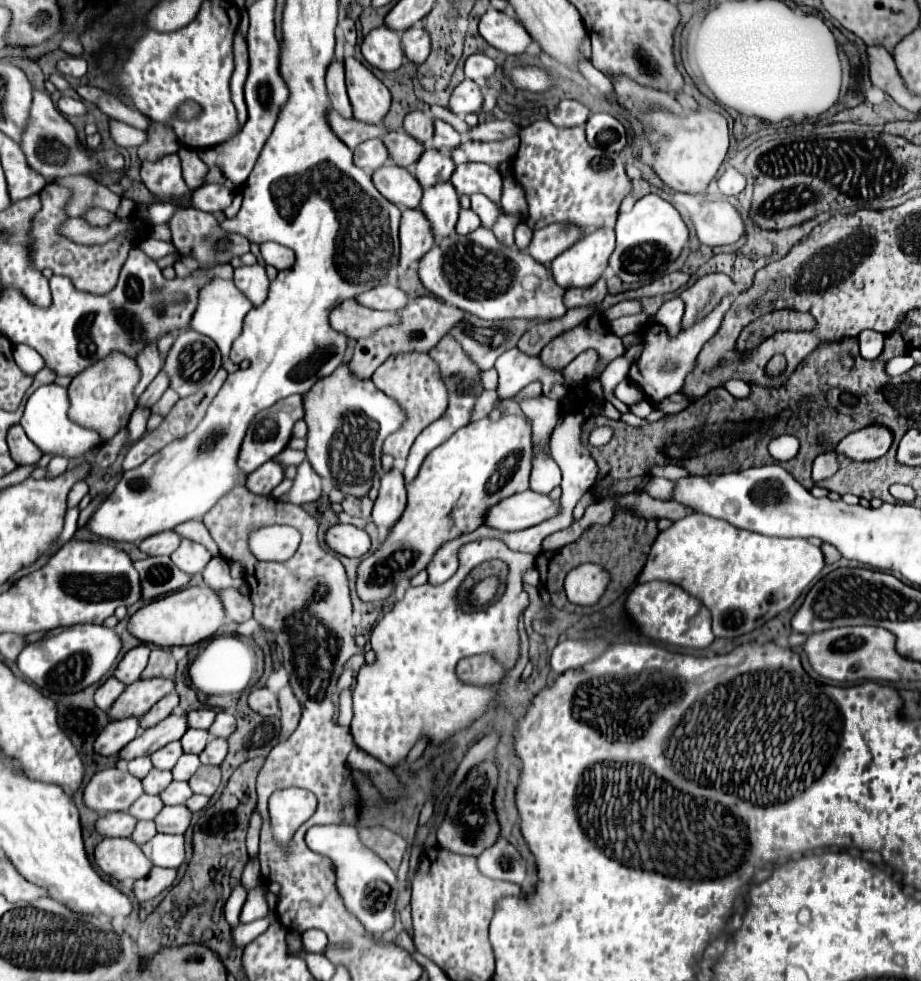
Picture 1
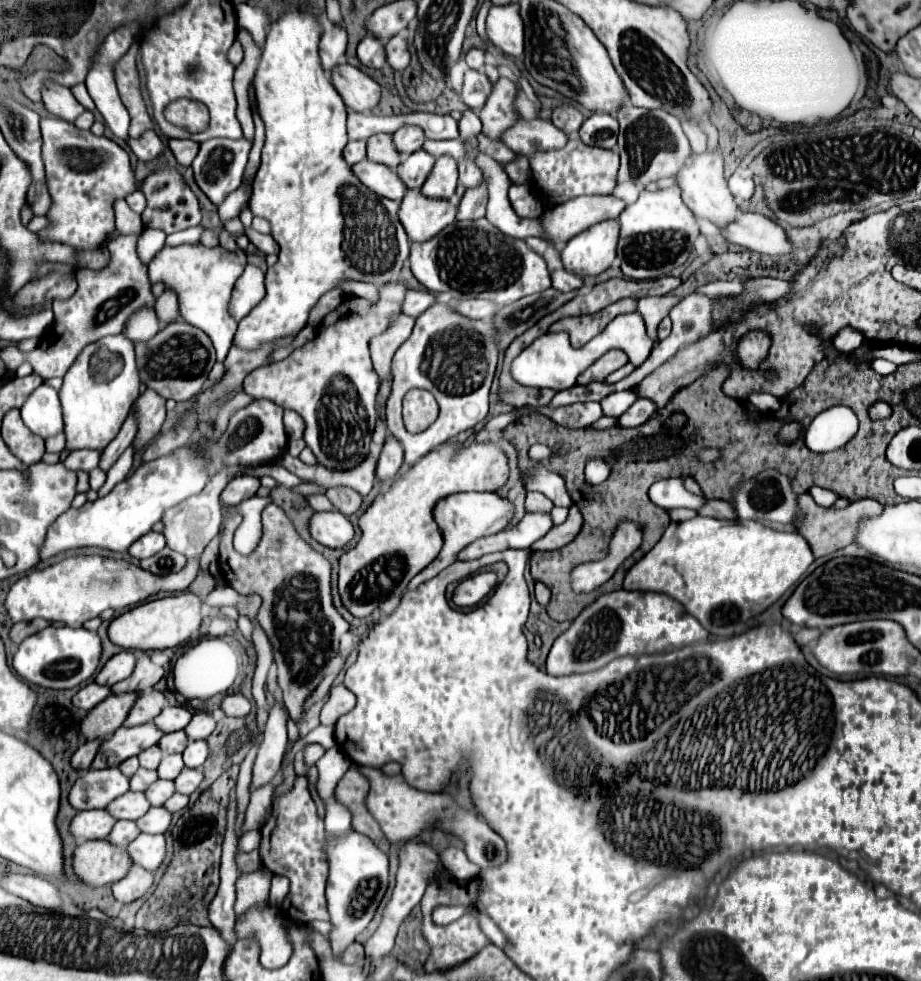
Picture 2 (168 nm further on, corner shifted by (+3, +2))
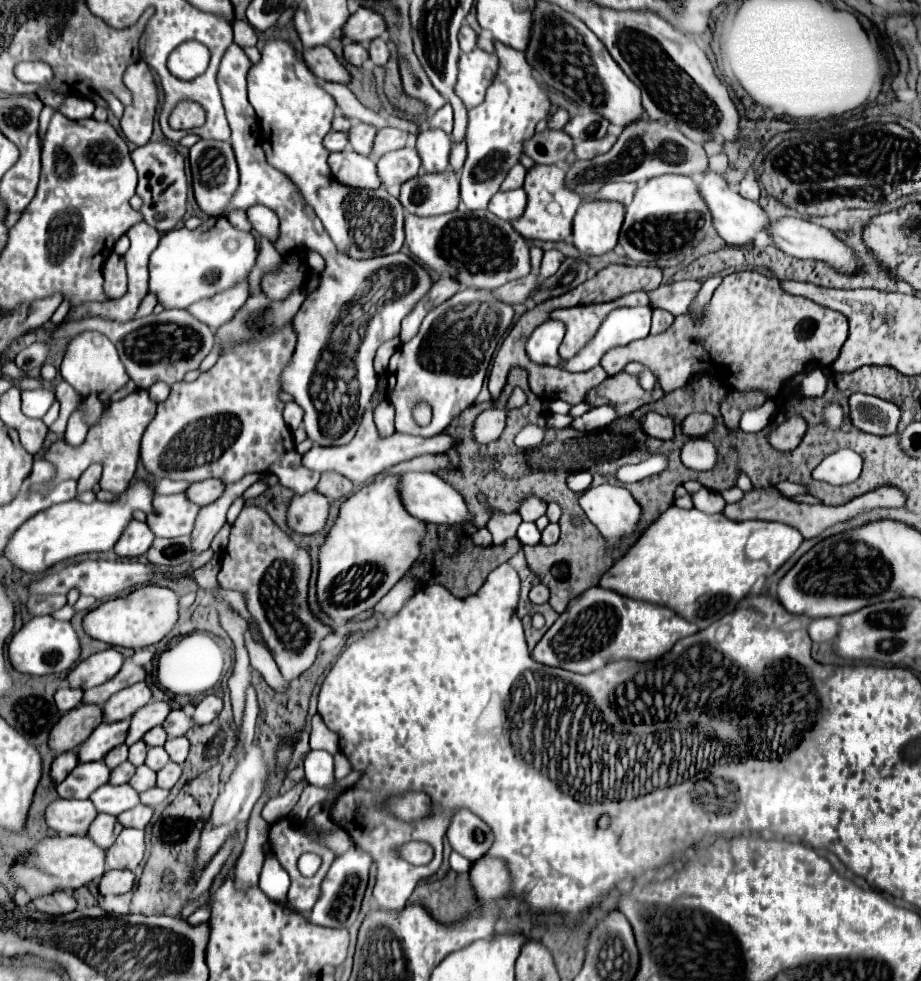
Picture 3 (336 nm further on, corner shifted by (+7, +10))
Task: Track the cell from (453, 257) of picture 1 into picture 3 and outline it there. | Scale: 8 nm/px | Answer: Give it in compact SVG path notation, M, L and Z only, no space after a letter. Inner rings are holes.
M456 210L452 214L428 218L406 214L404 228L410 252L430 272L438 276L452 276L460 284L494 290L530 272L530 254L526 240L512 228L510 222L500 220L490 210Z

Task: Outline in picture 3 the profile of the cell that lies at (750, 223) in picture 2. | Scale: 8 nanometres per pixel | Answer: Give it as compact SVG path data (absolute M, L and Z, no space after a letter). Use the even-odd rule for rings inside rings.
M782 218L778 222L770 224L768 230L770 238L776 242L776 246L794 256L794 258L812 258L812 260L822 260L824 264L828 264L832 270L836 270L842 276L856 276L858 272L862 272L862 260L860 256L838 236L834 236L832 230L818 226L810 220L802 220L802 218Z

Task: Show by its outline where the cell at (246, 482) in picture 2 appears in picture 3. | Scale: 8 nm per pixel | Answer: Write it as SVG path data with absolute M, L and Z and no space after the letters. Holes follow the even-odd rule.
M202 480L202 482L192 482L186 490L186 496L194 500L198 506L206 506L212 500L216 500L224 492L224 484L220 480Z

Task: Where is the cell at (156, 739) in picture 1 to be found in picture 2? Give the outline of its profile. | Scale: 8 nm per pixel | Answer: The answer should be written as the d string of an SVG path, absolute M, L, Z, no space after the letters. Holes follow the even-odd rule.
M148 722L144 726L134 726L134 728L118 728L108 740L104 740L100 746L100 752L96 754L92 768L110 768L110 766L118 766L124 760L138 756L138 752L156 746L160 742L160 738L164 736L164 732L160 732L160 728L156 728L156 724Z

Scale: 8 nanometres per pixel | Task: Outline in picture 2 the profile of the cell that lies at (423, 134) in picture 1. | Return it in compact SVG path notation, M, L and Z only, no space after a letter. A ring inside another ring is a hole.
M402 126L392 136L394 136L394 144L402 156L408 156L408 154L420 150L426 140L424 130L420 126Z

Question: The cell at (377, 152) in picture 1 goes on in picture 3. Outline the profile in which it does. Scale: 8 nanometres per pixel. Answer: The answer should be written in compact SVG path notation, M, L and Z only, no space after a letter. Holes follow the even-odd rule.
M328 132L328 136L324 138L324 148L328 148L330 152L340 152L346 146L348 146L346 132Z

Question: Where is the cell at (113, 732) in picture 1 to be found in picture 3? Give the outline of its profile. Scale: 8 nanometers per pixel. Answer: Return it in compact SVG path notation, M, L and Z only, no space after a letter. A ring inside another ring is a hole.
M64 752L64 754L58 754L52 762L52 768L50 768L50 778L54 784L60 784L72 770L74 766L78 764L78 758L74 752Z

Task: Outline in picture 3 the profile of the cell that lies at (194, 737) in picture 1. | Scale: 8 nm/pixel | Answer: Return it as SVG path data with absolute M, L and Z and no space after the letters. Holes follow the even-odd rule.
M156 726L156 728L152 728L152 730L148 730L146 734L144 734L144 742L148 744L148 746L164 746L164 742L166 742L166 732L164 732L164 728L162 726Z

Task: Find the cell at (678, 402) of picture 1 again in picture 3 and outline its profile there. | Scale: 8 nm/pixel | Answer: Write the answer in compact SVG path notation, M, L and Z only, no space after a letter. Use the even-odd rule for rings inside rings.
M600 406L600 408L592 408L586 414L574 418L572 424L570 424L570 428L576 428L580 432L582 430L588 432L588 430L596 430L596 428L608 426L614 418L616 418L616 412L610 406Z

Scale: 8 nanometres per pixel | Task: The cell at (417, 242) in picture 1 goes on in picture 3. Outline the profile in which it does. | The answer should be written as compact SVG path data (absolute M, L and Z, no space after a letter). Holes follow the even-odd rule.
M454 170L414 176L402 184L402 206L416 216L454 212L460 204L460 182Z

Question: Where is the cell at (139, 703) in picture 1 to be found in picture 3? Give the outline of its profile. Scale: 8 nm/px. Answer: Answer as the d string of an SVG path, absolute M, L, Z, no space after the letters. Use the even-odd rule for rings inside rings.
M80 704L78 708L66 712L56 722L56 728L52 728L48 736L48 748L52 748L56 754L78 750L80 744L100 724L102 724L102 710L98 706Z

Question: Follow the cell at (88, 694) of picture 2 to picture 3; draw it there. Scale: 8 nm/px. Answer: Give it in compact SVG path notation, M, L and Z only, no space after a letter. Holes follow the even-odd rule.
M60 688L54 696L56 708L60 708L60 714L76 708L82 700L82 690L70 690L70 688Z

